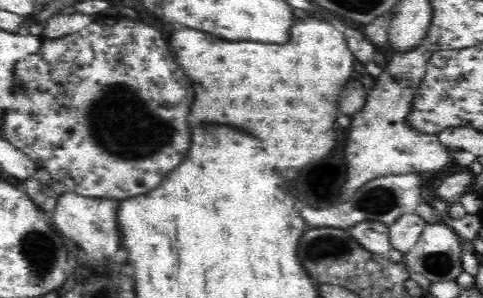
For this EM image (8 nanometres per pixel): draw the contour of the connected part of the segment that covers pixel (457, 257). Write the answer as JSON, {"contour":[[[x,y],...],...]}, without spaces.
{"contour":[[[440,219],[427,224],[411,251],[404,254],[407,269],[423,274],[429,282],[456,280],[464,271],[464,242],[455,230]]]}

